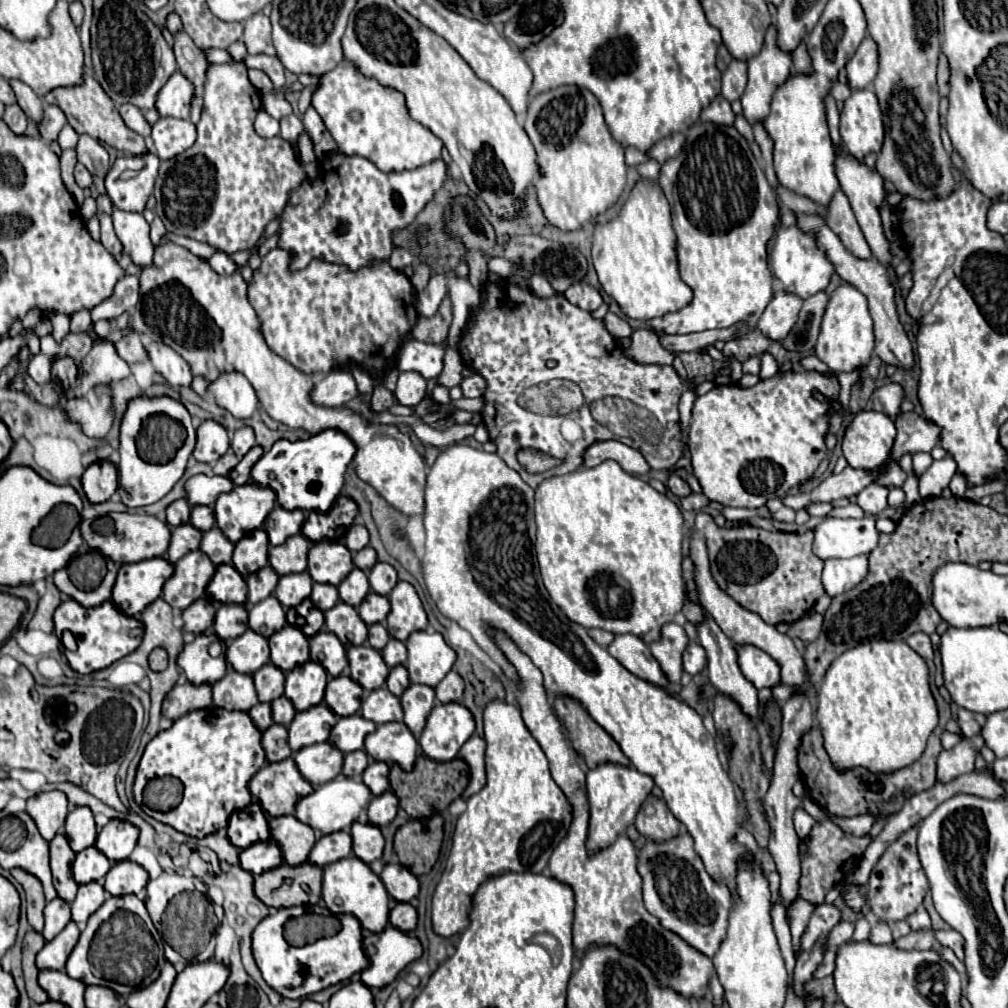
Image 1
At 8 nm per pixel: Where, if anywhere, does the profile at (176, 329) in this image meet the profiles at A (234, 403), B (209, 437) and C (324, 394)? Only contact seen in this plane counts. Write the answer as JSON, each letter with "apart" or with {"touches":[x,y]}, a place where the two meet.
{"A":{"touches":[246,379]},"B":"apart","C":{"touches":[319,403]}}

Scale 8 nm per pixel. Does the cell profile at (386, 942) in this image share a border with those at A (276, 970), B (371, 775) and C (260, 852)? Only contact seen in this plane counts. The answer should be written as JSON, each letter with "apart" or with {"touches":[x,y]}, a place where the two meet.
{"A":{"touches":[364,955]},"B":"apart","C":"apart"}

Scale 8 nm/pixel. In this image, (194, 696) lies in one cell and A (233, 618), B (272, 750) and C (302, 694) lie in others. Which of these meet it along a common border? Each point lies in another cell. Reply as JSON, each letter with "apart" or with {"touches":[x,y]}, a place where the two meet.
{"A":"apart","B":"apart","C":"apart"}

